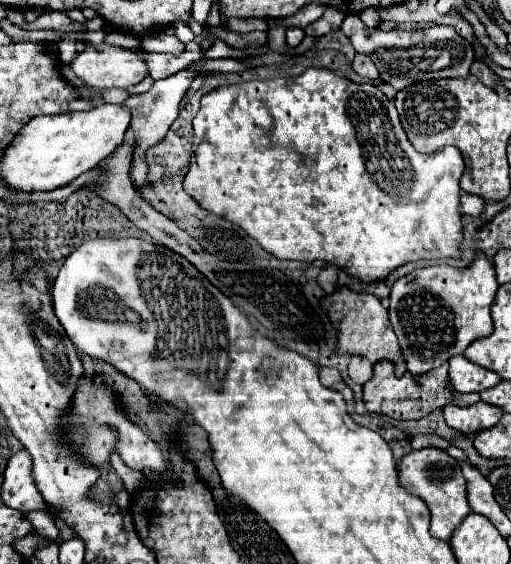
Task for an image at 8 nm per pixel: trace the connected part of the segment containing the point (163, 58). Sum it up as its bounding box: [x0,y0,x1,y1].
[135,48,197,80]

